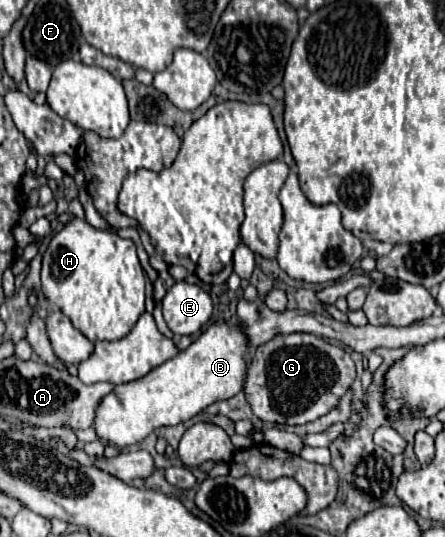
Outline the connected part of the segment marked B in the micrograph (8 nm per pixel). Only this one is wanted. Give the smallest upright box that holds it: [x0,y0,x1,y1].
[94,322,248,448]

